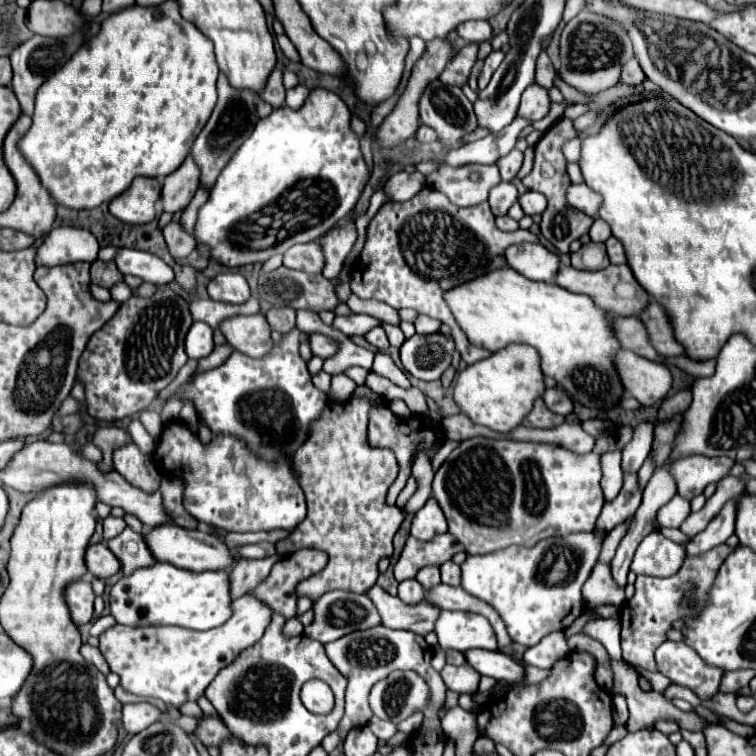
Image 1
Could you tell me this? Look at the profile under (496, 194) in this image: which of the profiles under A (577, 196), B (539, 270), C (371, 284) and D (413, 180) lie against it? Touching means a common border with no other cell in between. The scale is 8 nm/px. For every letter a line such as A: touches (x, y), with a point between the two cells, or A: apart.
A: apart
B: apart
C: touches (491, 208)
D: apart

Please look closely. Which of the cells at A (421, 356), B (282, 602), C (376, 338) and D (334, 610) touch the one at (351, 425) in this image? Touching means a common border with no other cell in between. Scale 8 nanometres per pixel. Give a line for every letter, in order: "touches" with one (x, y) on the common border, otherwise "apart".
A: apart
B: touches (314, 573)
C: apart
D: touches (339, 588)

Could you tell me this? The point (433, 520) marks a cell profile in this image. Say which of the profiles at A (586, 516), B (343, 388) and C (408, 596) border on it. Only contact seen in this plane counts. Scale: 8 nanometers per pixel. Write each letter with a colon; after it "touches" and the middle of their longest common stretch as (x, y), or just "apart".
A: touches (441, 511)
B: apart
C: apart

